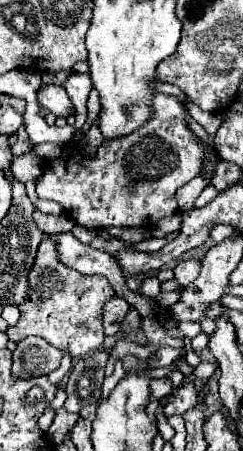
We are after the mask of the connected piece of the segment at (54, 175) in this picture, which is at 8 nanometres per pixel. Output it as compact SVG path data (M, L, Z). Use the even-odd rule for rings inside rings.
M154 94L152 118L126 138L104 142L96 158L84 158L74 144L62 156L44 164L44 174L36 180L38 198L58 202L76 224L98 228L152 228L158 220L174 214L178 204L174 194L202 170L204 146L188 128L186 110L176 96Z

